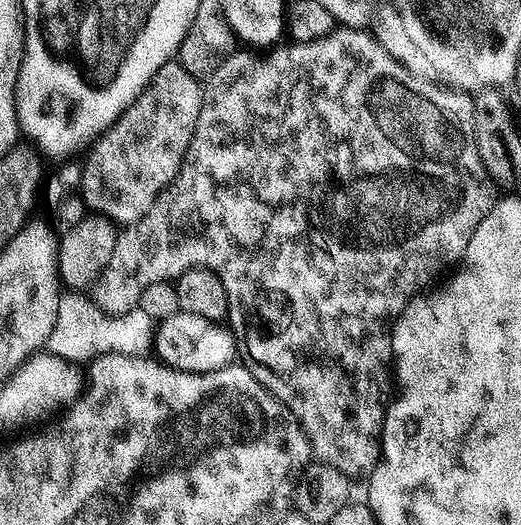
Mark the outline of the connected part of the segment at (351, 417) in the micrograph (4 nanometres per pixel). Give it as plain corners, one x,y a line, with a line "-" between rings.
339,26
316,40
310,40
304,44
292,42
292,44
285,45
284,48
274,48
272,47
270,50
267,50
272,50
272,52
267,52
264,56
254,56
251,53
254,51
251,50
243,50
247,52
236,50
231,53
231,57
228,60
221,62
221,66
217,66
217,70
205,82
203,101
201,102
201,114
197,114
197,126
193,130
193,138
189,142
189,150
185,154
185,158
181,162
181,166
177,170
173,182
169,182
169,186
155,197
155,201
149,206
149,210
145,210
145,214
137,223
128,224
119,232
117,246
113,246
113,254
109,257
109,262
101,270
101,274
96,277
94,283
91,284
89,296
100,311
106,312
109,316
120,316
129,310
137,308
139,306
138,299
141,298
142,291
153,283
174,282
179,279
181,274
185,274
185,270
189,270
190,268
208,268
209,270
213,270
217,274
217,278
221,278
221,286
225,286
225,294
227,295
227,320
229,321
231,331
235,333
237,356
243,367
249,370
249,374
253,374
253,378
257,378
257,382
261,382
261,386
265,391
270,392
284,408
287,408
295,415
295,420
301,426
304,434
307,435
307,441
311,443
311,451
318,463
333,466
333,470
341,470
341,474
345,474
349,478
356,478
355,476
367,478
370,477
372,470
375,469
381,459
383,419
387,413
387,405
389,403
387,391
390,388
392,391
393,388
391,327
395,325
395,319
399,317
401,310
405,310
405,306
409,303
411,297
418,296
420,292
424,291
432,283
430,280
434,276
441,275
447,267
450,269
462,261
465,250
469,246
469,238
473,238
473,230
477,230
481,218
485,218
485,214
489,214
489,210
493,207
497,199
497,192
491,180
487,177
485,166
477,154
477,142
473,134
473,99
468,93
444,88
438,84
431,83
430,80
423,79
421,76
414,76
406,66
394,60
377,43
375,37
366,30

